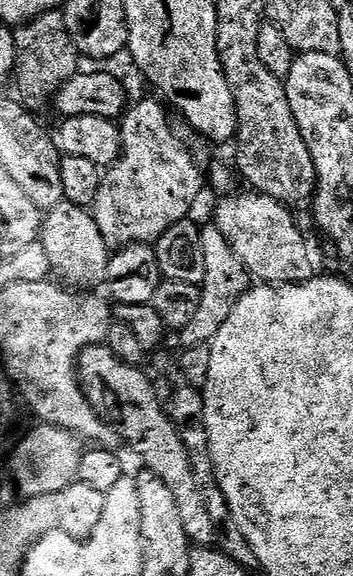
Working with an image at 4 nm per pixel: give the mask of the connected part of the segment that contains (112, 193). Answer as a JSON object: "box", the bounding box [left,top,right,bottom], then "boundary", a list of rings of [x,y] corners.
{"box":[90,97,200,243],"boundary":[[[148,97],[131,105],[123,114],[124,121],[119,122],[123,156],[101,176],[96,197],[90,202],[91,213],[109,243],[148,243],[161,237],[166,227],[189,216],[188,208],[200,197],[200,169],[195,159],[184,150],[184,141],[176,134],[163,103]]]}

